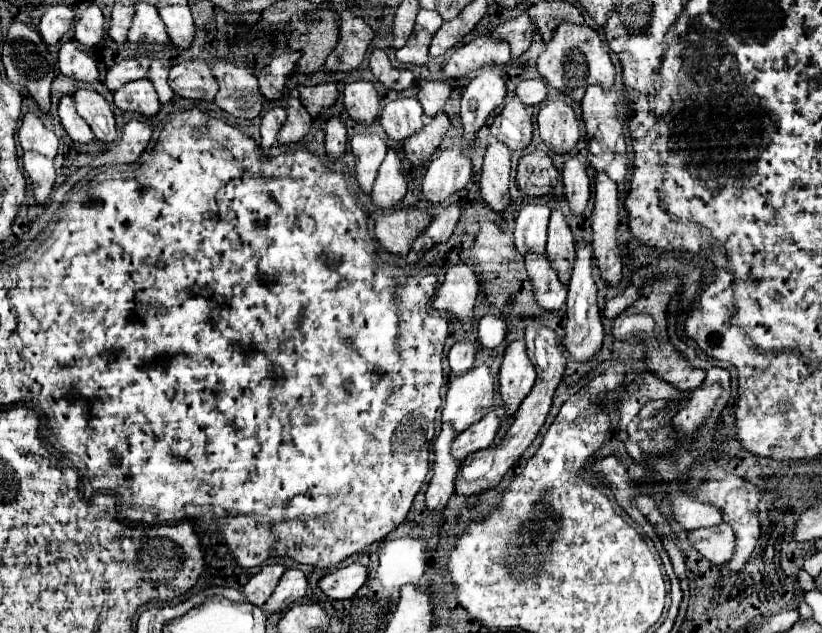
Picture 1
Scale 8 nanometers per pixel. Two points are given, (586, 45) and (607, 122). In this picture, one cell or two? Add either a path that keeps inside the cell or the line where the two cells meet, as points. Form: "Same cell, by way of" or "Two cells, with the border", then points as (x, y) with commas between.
Two cells, with the border (580, 102), (583, 99), (583, 96), (585, 95), (586, 89), (591, 84), (602, 84), (606, 89), (611, 89), (612, 87), (614, 87)

